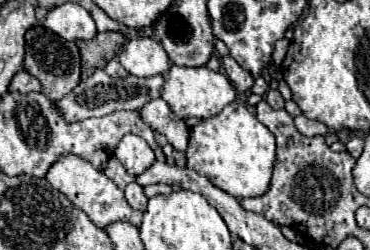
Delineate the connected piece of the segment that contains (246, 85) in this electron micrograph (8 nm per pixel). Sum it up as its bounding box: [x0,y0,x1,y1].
[221,57,253,93]

